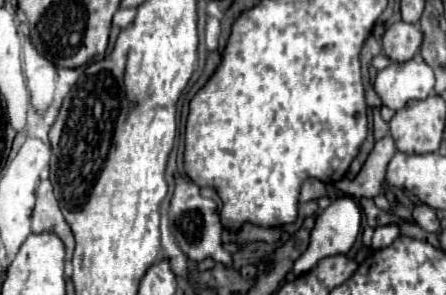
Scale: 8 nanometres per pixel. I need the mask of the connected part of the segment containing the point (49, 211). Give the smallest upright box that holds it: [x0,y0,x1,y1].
[32,181,74,277]

